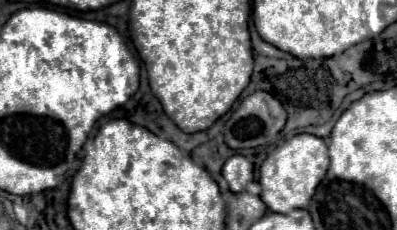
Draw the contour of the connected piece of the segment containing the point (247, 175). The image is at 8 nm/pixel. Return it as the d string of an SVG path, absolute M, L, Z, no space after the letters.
M236 154L230 156L222 168L222 176L226 178L232 192L242 192L248 182L254 178L254 166L248 162L246 156Z

